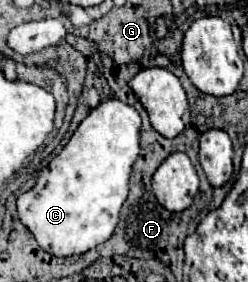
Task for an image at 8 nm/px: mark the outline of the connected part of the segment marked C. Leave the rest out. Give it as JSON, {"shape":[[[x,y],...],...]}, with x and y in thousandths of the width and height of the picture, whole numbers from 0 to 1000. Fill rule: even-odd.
{"shape":[[[435,351],[379,379],[339,429],[315,443],[282,500],[258,528],[177,592],[145,635],[145,656],[73,699],[73,770],[81,784],[129,819],[153,869],[226,904],[226,911],[282,911],[331,904],[387,869],[435,855],[476,798],[484,741],[516,699],[516,642],[532,585],[565,550],[565,408],[556,394],[484,358]]]}

